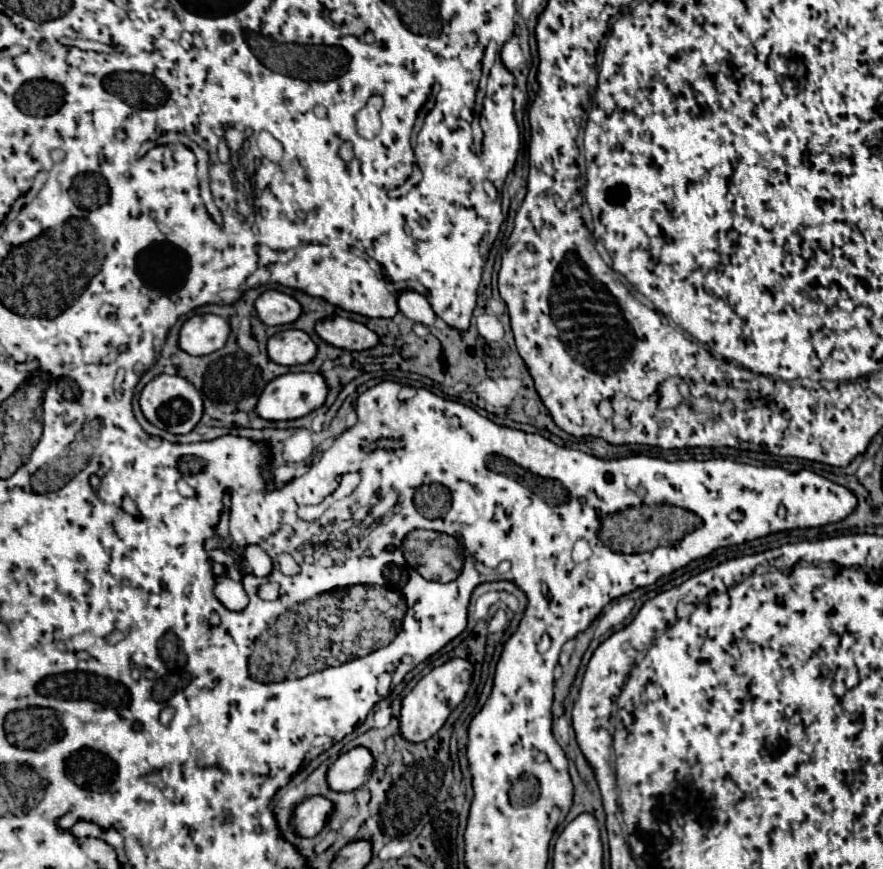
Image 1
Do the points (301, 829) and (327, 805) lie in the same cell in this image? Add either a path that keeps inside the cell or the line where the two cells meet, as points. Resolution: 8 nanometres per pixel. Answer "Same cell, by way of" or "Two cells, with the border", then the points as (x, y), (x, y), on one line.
Same cell, by way of (315, 816)

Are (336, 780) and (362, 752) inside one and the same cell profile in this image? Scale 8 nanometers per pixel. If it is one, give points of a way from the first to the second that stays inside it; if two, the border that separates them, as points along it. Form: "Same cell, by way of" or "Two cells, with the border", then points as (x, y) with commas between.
Same cell, by way of (357, 774)

